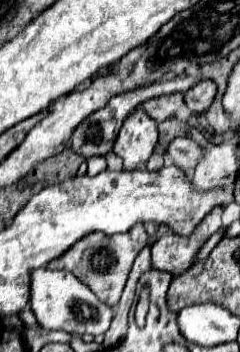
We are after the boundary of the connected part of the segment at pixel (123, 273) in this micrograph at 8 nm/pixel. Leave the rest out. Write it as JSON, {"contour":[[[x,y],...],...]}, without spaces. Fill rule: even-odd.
{"contour":[[[141,223],[133,225],[129,233],[113,235],[111,241],[107,241],[107,237],[103,233],[89,233],[85,237],[81,237],[81,241],[77,241],[73,247],[69,247],[61,257],[49,261],[47,267],[71,271],[85,285],[89,285],[89,289],[97,295],[99,301],[113,307],[119,303],[119,297],[123,293],[131,265],[133,265],[137,253],[145,247],[145,243],[147,243],[147,233],[145,233],[145,227]]]}

